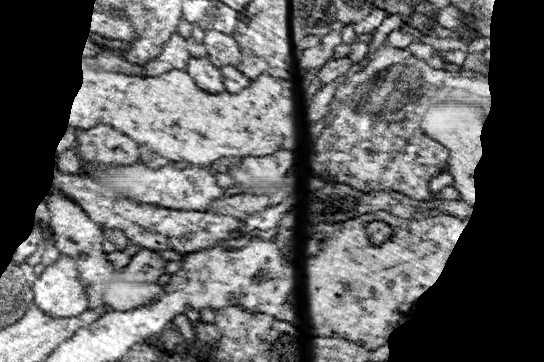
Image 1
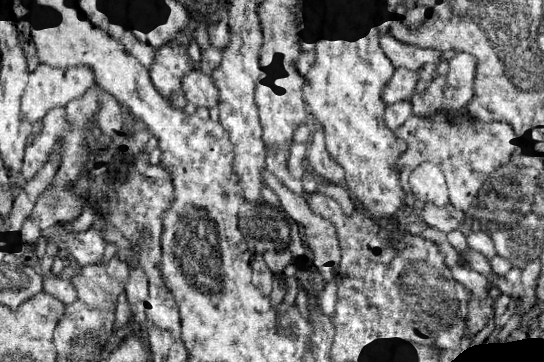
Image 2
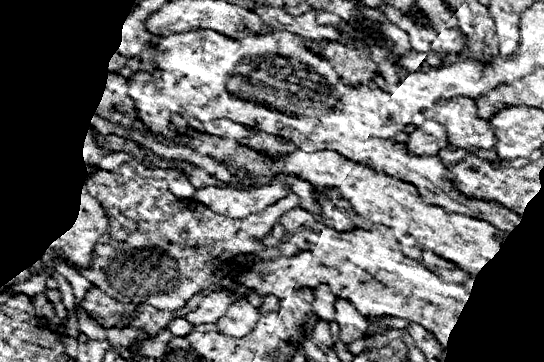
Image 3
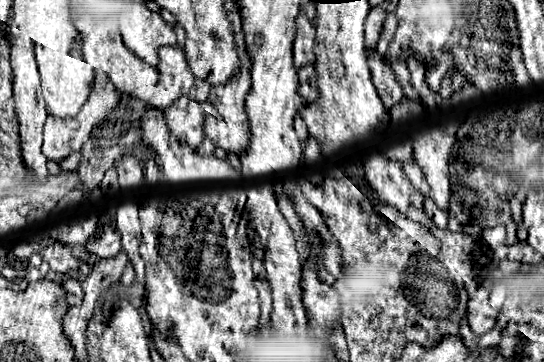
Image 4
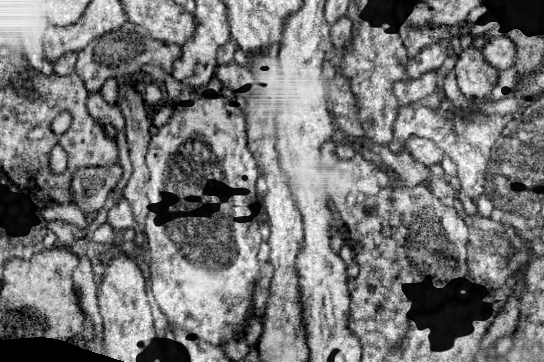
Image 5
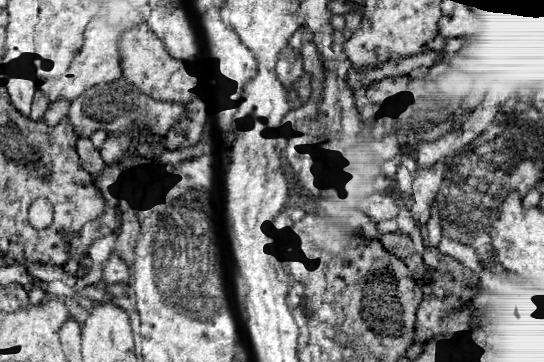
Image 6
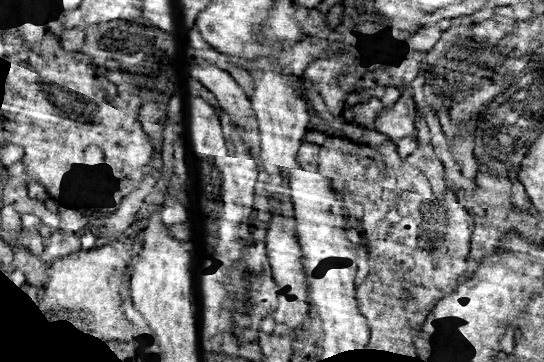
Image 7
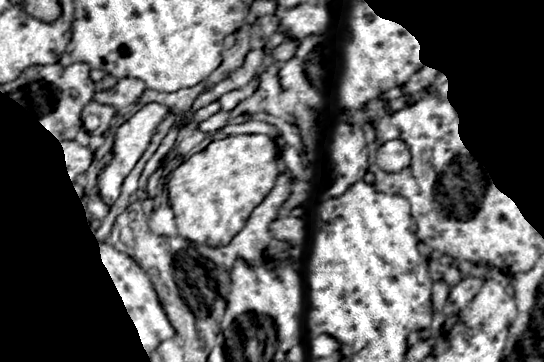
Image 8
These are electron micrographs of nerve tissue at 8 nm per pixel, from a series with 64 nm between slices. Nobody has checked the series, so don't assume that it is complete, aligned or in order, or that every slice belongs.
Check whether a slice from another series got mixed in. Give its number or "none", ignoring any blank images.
8

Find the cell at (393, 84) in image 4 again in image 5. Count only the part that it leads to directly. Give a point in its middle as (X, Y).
(416, 40)

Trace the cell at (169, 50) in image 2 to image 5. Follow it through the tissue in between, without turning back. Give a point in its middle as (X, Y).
(197, 68)

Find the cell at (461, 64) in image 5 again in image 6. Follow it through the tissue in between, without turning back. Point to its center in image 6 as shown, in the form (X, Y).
(425, 115)

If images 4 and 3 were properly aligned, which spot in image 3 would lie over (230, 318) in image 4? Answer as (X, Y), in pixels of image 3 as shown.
(207, 83)

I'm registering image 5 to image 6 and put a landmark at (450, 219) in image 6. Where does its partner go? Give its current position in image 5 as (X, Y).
(502, 185)

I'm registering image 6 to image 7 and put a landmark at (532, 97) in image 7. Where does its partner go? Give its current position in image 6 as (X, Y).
(499, 150)

